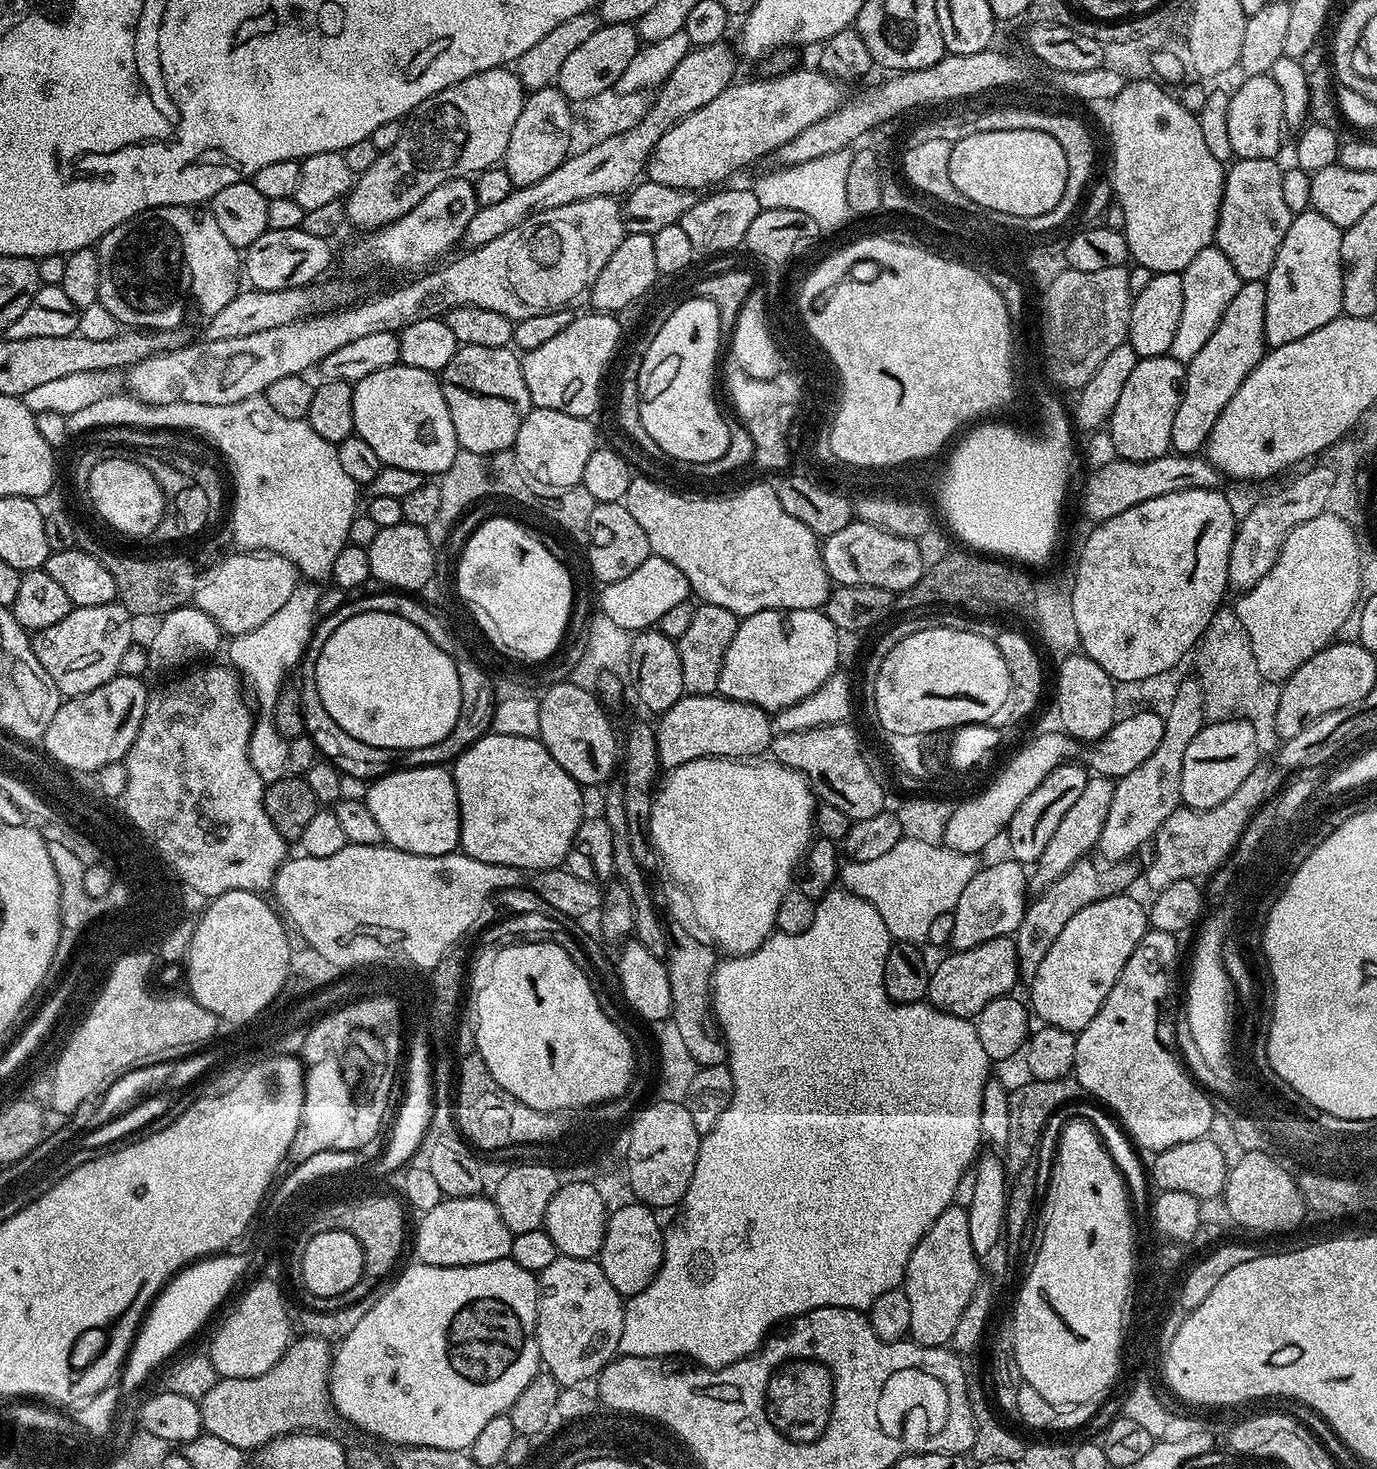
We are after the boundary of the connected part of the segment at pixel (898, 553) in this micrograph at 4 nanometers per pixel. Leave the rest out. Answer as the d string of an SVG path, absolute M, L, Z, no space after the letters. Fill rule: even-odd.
M853 522L822 544L824 569L837 585L878 586L894 594L904 594L926 573L924 556L915 539L897 535L876 524Z

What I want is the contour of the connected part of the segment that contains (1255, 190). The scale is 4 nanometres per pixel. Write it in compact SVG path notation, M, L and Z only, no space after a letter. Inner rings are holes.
M1236 160L1240 168L1236 172L1227 169L1232 176L1232 184L1222 184L1223 193L1228 196L1228 208L1220 208L1220 222L1216 226L1215 247L1226 253L1232 261L1237 277L1256 282L1267 277L1272 268L1272 259L1283 242L1284 228L1291 224L1294 213L1288 209L1282 196L1276 196L1276 188L1268 184L1268 164L1244 164ZM1272 223L1280 224L1278 228L1268 228Z

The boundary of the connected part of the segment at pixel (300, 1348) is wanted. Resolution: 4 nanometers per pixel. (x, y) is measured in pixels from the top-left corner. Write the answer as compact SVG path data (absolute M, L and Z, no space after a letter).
M301 1335L289 1343L284 1356L266 1374L258 1374L254 1378L230 1378L225 1376L217 1379L215 1386L198 1403L204 1432L214 1438L222 1438L222 1442L230 1442L230 1446L245 1450L259 1450L262 1445L272 1440L296 1432L327 1433L334 1421L332 1395L328 1393L328 1375L332 1369L334 1348L327 1339L320 1336Z

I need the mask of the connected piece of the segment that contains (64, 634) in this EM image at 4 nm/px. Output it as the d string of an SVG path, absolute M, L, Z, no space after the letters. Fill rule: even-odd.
M113 602L102 606L73 607L62 622L43 629L39 633L38 660L50 680L52 675L51 683L56 683L65 692L63 695L71 698L113 680L123 669L124 656L133 644L132 619L132 613L123 604Z

